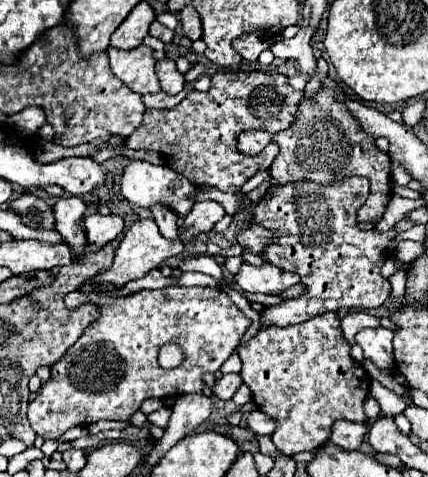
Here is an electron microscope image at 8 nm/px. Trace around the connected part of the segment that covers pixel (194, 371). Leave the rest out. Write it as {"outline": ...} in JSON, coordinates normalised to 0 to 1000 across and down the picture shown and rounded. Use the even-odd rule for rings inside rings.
{"outline":[[[498,602],[334,606],[292,623],[245,623],[175,606],[152,618],[159,648],[199,635],[227,635],[236,665],[194,694],[147,757],[119,769],[119,799],[96,807],[91,832],[63,857],[77,904],[105,920],[133,920],[166,895],[231,878],[301,883],[334,836],[348,832],[381,836],[474,820],[479,782],[502,786],[512,778],[586,681],[586,669],[563,656],[535,618]],[[390,719],[428,732],[428,765],[381,774],[367,761],[367,740]]]}

